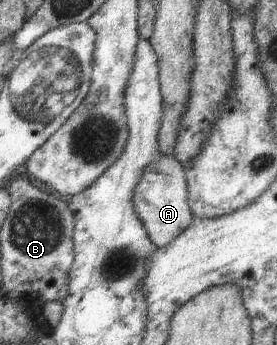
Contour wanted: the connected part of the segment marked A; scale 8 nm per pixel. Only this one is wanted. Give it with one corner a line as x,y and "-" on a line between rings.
164,156
149,166
133,197
135,208
151,240
158,248
165,248
187,230
196,218
189,204
189,185
185,167
174,156

